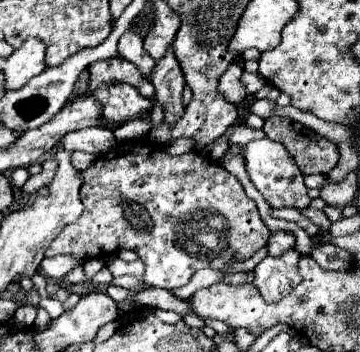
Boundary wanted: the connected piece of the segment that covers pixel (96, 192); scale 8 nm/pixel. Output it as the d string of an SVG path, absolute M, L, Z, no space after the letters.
M135 140L119 144L113 152L99 156L93 166L81 172L81 202L83 214L77 222L67 224L63 232L51 242L45 256L53 258L69 254L81 262L103 258L119 250L133 250L147 266L147 284L155 288L185 286L201 268L225 268L235 260L249 260L267 244L267 226L259 218L255 202L245 194L241 182L227 174L217 162L201 156L201 152L187 152L181 156L167 154L165 146L151 140Z

